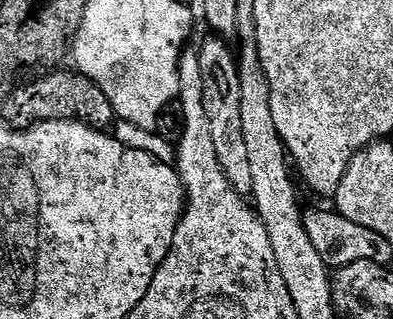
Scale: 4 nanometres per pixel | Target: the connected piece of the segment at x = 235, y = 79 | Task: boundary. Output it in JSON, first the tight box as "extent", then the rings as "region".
{"extent":[197,37,253,197],"region":[[[210,37],[197,48],[201,65],[201,101],[205,103],[205,118],[209,120],[209,134],[213,137],[214,153],[217,153],[217,165],[229,179],[229,185],[244,197],[253,193],[253,176],[247,146],[245,129],[241,129],[241,77],[236,54],[230,51],[228,40],[222,37]]]}

